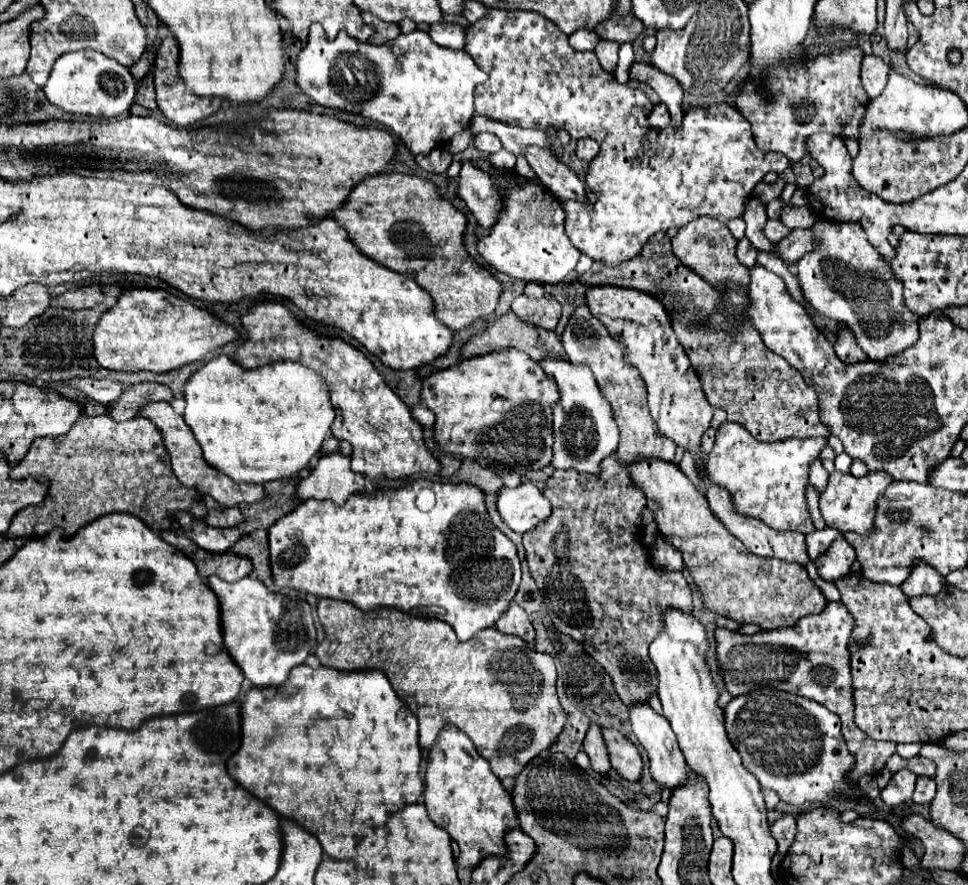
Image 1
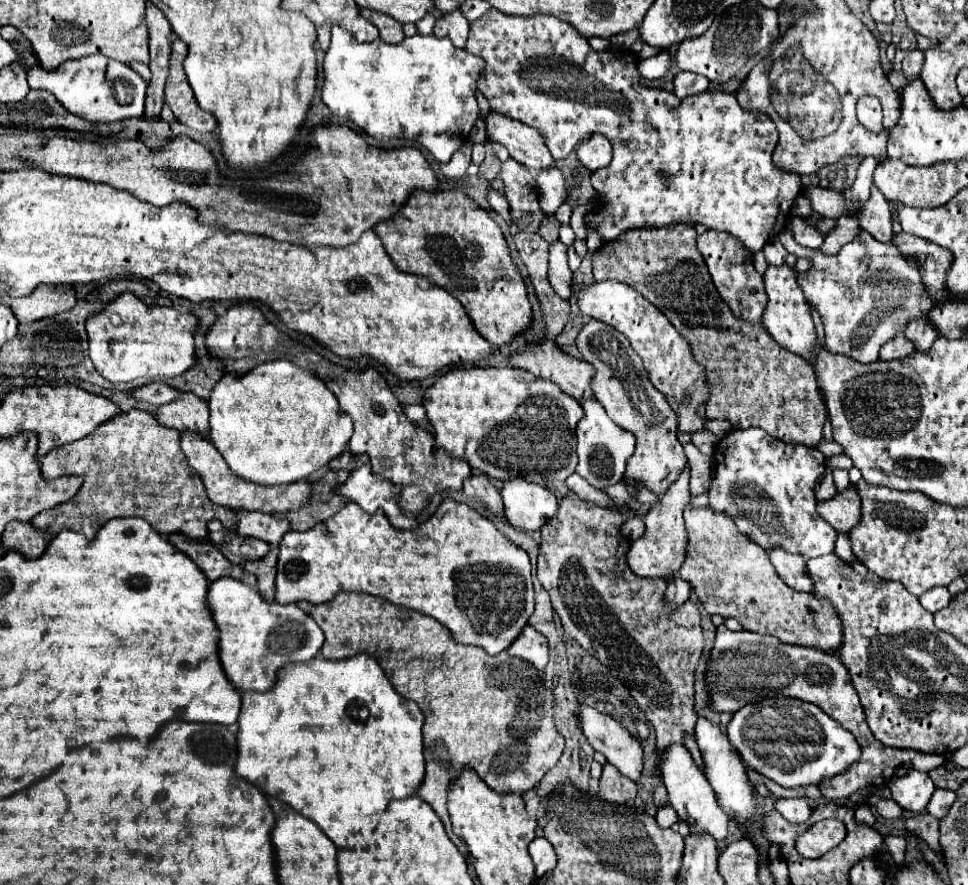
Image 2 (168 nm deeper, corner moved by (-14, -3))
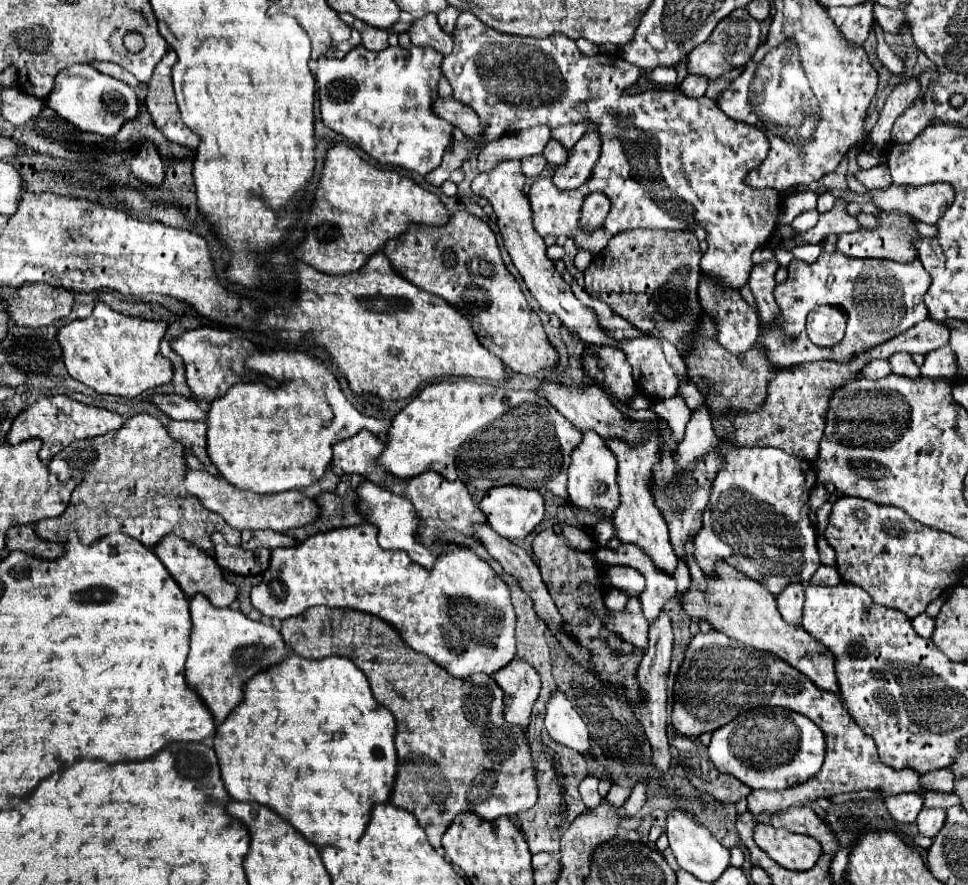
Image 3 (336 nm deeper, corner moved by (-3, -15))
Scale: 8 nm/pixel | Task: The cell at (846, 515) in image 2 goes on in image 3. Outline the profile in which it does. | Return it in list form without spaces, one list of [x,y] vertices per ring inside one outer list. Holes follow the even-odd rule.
[[[816,483],[814,487],[812,487],[812,521],[816,523],[816,509],[822,505],[822,503],[826,503],[828,501],[828,491],[820,485],[820,483]]]

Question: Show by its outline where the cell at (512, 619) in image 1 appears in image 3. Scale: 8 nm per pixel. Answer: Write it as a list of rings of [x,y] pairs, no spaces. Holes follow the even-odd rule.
[[[514,659],[508,663],[508,667],[496,671],[492,679],[504,691],[504,719],[526,731],[532,705],[540,691],[540,679],[536,679],[536,671],[532,671],[532,667],[526,663],[520,663],[520,659]]]

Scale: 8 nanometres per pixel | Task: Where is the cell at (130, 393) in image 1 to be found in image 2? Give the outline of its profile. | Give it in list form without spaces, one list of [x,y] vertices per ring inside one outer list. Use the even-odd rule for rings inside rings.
[[[181,393],[177,399],[157,409],[157,421],[179,431],[191,429],[207,435],[207,401],[193,393]]]

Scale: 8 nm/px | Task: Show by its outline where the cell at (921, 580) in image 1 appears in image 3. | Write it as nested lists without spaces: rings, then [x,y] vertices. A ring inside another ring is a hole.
[[[926,613],[918,615],[918,619],[912,619],[912,627],[916,629],[916,633],[924,639],[930,639],[932,637],[932,631],[934,631],[934,619],[928,617]]]

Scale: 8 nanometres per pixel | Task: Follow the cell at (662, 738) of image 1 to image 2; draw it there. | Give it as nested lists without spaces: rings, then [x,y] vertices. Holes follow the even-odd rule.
[[[671,743],[669,747],[659,751],[659,769],[661,779],[669,793],[669,805],[677,811],[679,819],[685,819],[691,829],[697,831],[709,831],[719,843],[727,837],[727,815],[723,815],[719,803],[715,803],[715,793],[711,791],[711,785],[707,783],[707,777],[703,771],[695,765],[689,749],[679,743]]]

